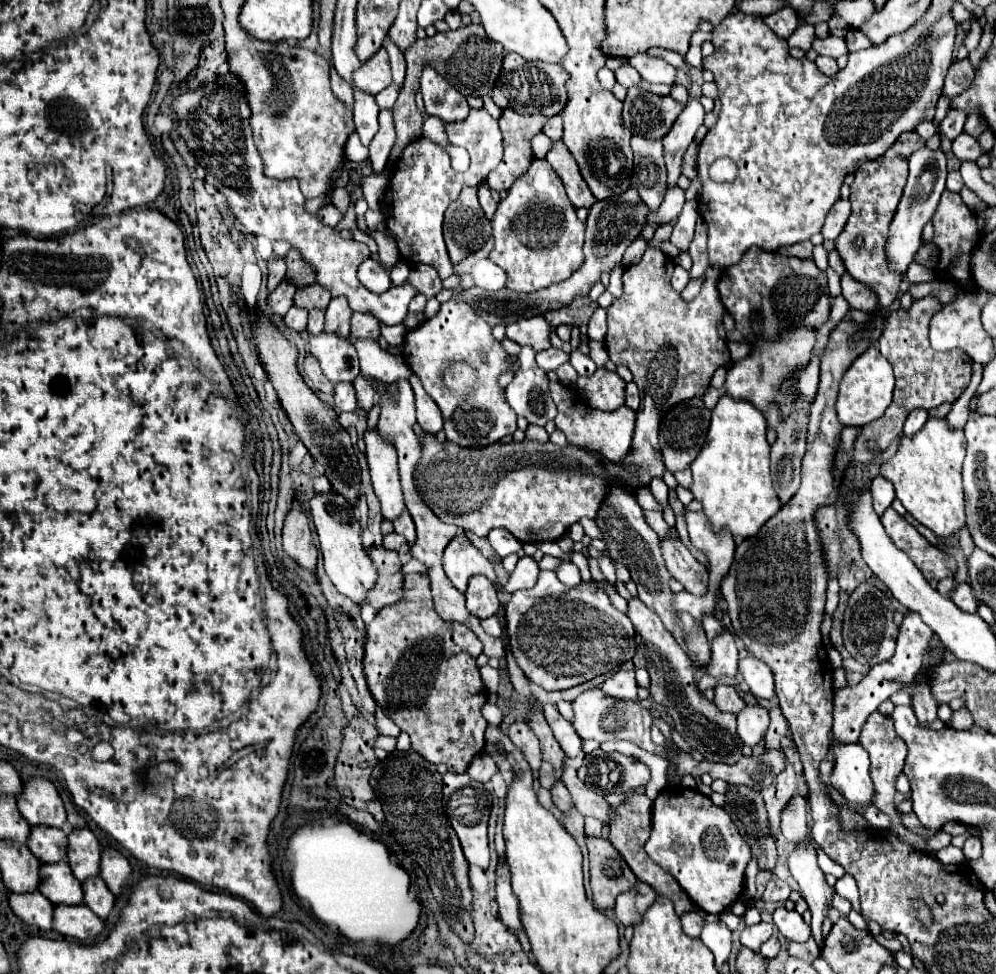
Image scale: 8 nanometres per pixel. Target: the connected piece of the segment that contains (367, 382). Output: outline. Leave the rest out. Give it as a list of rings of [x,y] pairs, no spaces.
[[[359,373],[353,381],[355,391],[357,391],[357,405],[363,409],[371,409],[375,403],[375,389],[373,389],[373,381],[369,377],[365,377],[363,373]]]

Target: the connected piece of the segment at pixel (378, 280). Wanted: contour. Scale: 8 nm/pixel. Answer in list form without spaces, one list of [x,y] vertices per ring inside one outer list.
[[[369,257],[359,265],[359,281],[373,293],[385,293],[391,287],[391,279],[389,273],[385,271],[385,267]]]

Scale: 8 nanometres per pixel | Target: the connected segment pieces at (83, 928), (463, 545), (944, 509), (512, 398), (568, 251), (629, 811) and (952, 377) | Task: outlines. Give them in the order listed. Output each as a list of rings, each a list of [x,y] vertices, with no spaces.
[[[55,905],[53,929],[63,937],[91,941],[103,931],[103,921],[87,905]]]
[[[465,533],[455,535],[451,539],[451,543],[447,545],[445,557],[443,557],[443,567],[445,567],[447,577],[455,585],[455,589],[459,589],[461,593],[467,589],[469,577],[473,577],[477,573],[484,573],[491,582],[499,585],[489,559],[483,557],[475,545],[471,545],[471,541],[465,537]]]
[[[929,417],[927,423],[923,425],[923,429],[921,429],[919,433],[913,435],[913,439],[905,437],[905,435],[901,437],[895,457],[881,465],[881,475],[883,475],[885,479],[889,479],[889,481],[895,485],[895,497],[903,503],[903,507],[905,507],[905,509],[907,509],[907,511],[909,511],[909,513],[911,513],[921,525],[929,527],[929,529],[931,529],[935,535],[939,535],[939,537],[947,537],[947,535],[951,535],[951,533],[959,533],[959,529],[965,525],[965,511],[963,511],[963,485],[961,485],[961,461],[963,461],[963,457],[965,457],[965,435],[963,435],[963,431],[961,431],[961,429],[951,429],[951,427],[947,425],[947,419]]]
[[[523,347],[517,361],[519,367],[513,383],[505,389],[505,399],[517,415],[523,415],[529,423],[543,427],[557,415],[557,407],[549,395],[547,373],[537,369],[535,351],[531,347]]]
[[[533,159],[529,169],[513,183],[513,187],[507,191],[507,197],[499,201],[497,213],[491,221],[493,225],[493,235],[495,235],[495,247],[489,255],[489,259],[503,267],[507,271],[507,287],[513,291],[539,291],[549,287],[551,283],[565,281],[579,269],[583,263],[583,233],[585,225],[577,219],[575,207],[569,205],[569,199],[565,197],[565,189],[557,173],[553,173],[553,167],[545,159]]]
[[[631,793],[623,805],[615,807],[615,817],[611,819],[611,825],[609,825],[609,841],[611,841],[613,845],[617,845],[617,851],[625,857],[627,865],[629,865],[631,871],[637,875],[637,879],[649,883],[659,895],[669,897],[669,899],[673,901],[677,915],[687,913],[687,911],[697,911],[697,905],[695,905],[693,899],[681,889],[681,885],[677,885],[677,881],[675,881],[665,869],[661,869],[659,865],[655,865],[655,863],[649,859],[649,855],[645,853],[645,849],[643,849],[645,841],[647,841],[649,835],[651,835],[651,803],[653,803],[653,801],[651,801],[647,795]]]
[[[923,297],[913,301],[909,309],[893,311],[885,319],[885,329],[879,339],[879,351],[893,365],[895,371],[895,393],[893,403],[887,407],[885,415],[869,425],[865,425],[855,441],[855,453],[851,463],[871,463],[879,457],[879,451],[885,451],[903,429],[907,415],[913,409],[933,409],[941,403],[957,401],[959,395],[967,389],[971,379],[971,361],[961,351],[937,353],[929,345],[929,321],[943,305],[935,297]]]

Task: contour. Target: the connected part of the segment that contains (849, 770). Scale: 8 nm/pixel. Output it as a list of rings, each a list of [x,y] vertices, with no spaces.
[[[831,737],[831,751],[835,755],[835,767],[829,783],[853,805],[871,805],[873,781],[869,777],[869,753],[861,743],[841,745]]]

